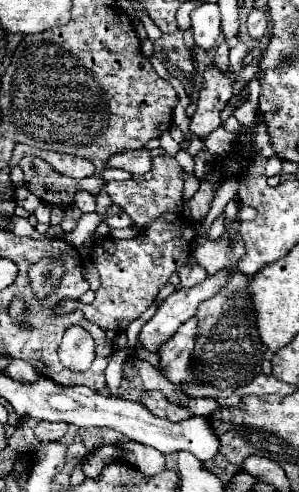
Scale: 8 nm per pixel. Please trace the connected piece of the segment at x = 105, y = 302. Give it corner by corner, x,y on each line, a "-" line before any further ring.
166,212
158,220
154,220
144,232
130,240
104,238
102,244
92,246
92,264
100,274
100,288
96,290
96,298
92,304
82,304
80,300
62,300
54,314
68,314
74,310
82,310
84,316
98,324
104,330
126,330
126,326
140,318
154,302
160,288
164,288
174,272
186,264
190,254
190,242
194,238
192,224
176,212

